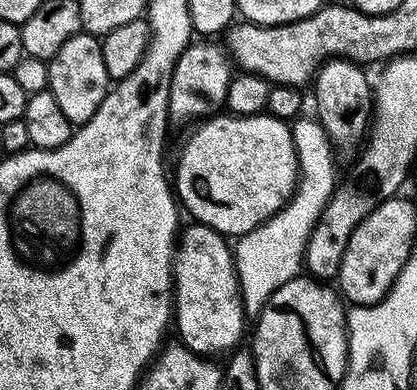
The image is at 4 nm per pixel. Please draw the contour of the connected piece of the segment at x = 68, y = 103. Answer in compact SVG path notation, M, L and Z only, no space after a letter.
M85 31L78 32L55 57L49 62L49 90L53 98L57 98L65 118L69 118L72 126L89 122L93 114L97 114L97 106L107 97L113 81L105 70L105 57L101 54L101 40L98 36L90 36Z

